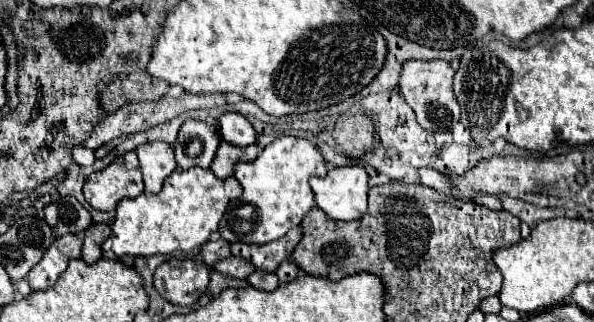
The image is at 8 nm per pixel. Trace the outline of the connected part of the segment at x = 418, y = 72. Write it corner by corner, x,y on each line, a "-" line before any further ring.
409,60
403,64
399,84
397,84
399,94
415,112
421,128
429,132
437,132
437,130
449,130
453,128
453,124
459,122
459,106
453,96
453,76
455,70
445,60
429,60
429,62

